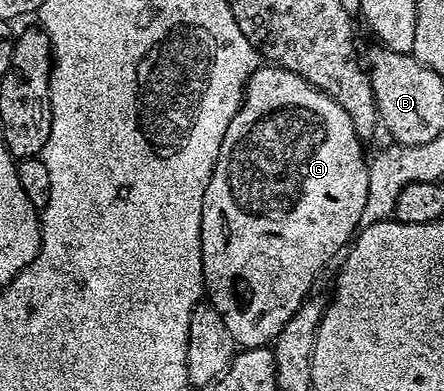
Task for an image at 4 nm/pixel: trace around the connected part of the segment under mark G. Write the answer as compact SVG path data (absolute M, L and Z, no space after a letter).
M275 64L261 65L252 73L248 88L244 91L241 108L234 120L230 120L230 128L226 128L210 184L206 184L206 196L202 200L202 264L206 298L216 309L218 316L222 316L226 328L230 328L230 336L234 336L237 347L251 348L274 343L283 326L308 297L314 286L312 281L323 272L324 265L353 241L366 203L369 167L369 159L364 158L364 150L360 146L363 146L362 139L354 132L350 116L336 101L323 94L318 87L309 84L305 78Z

